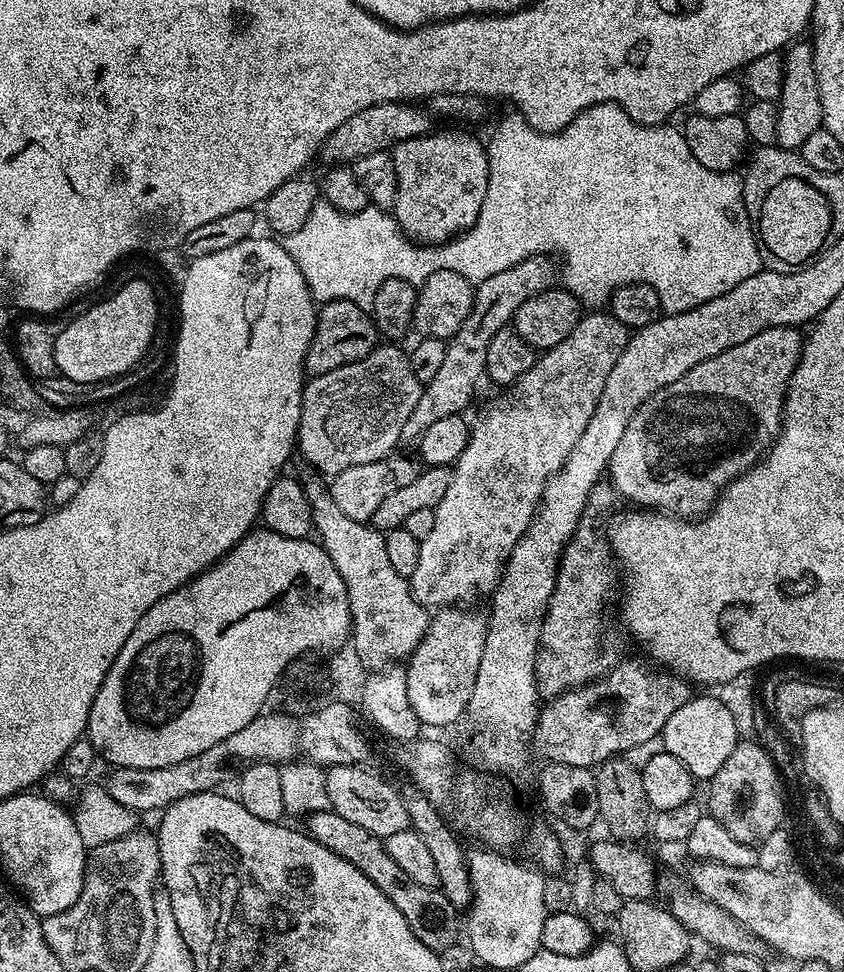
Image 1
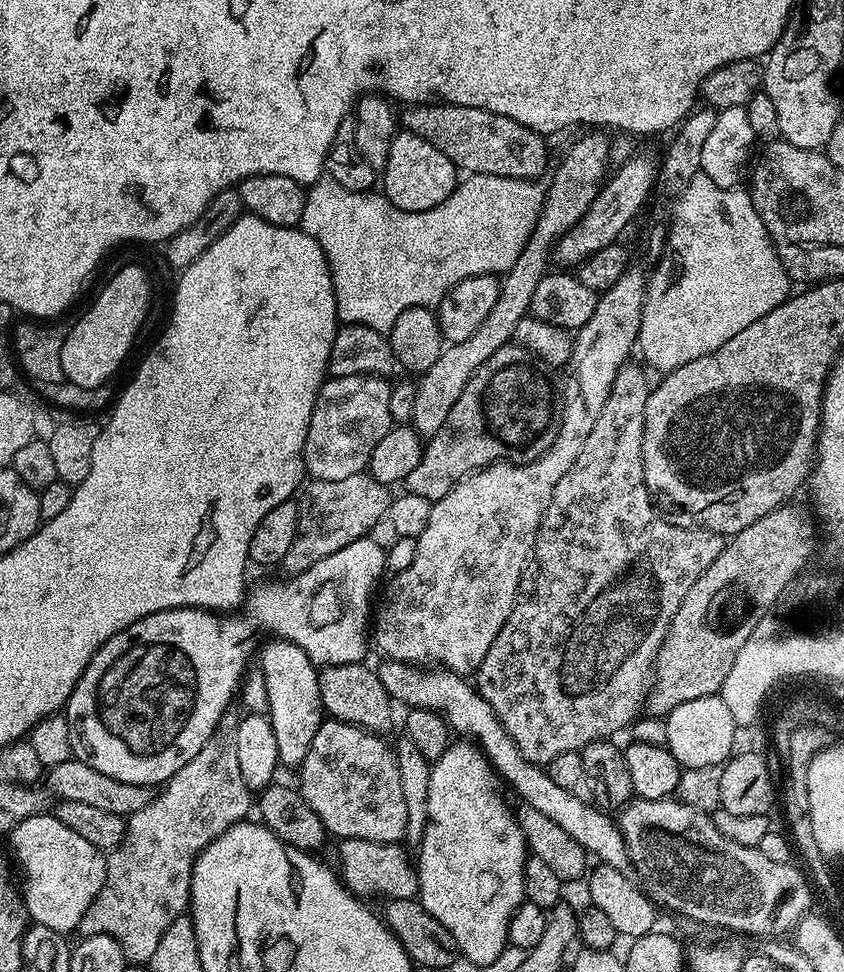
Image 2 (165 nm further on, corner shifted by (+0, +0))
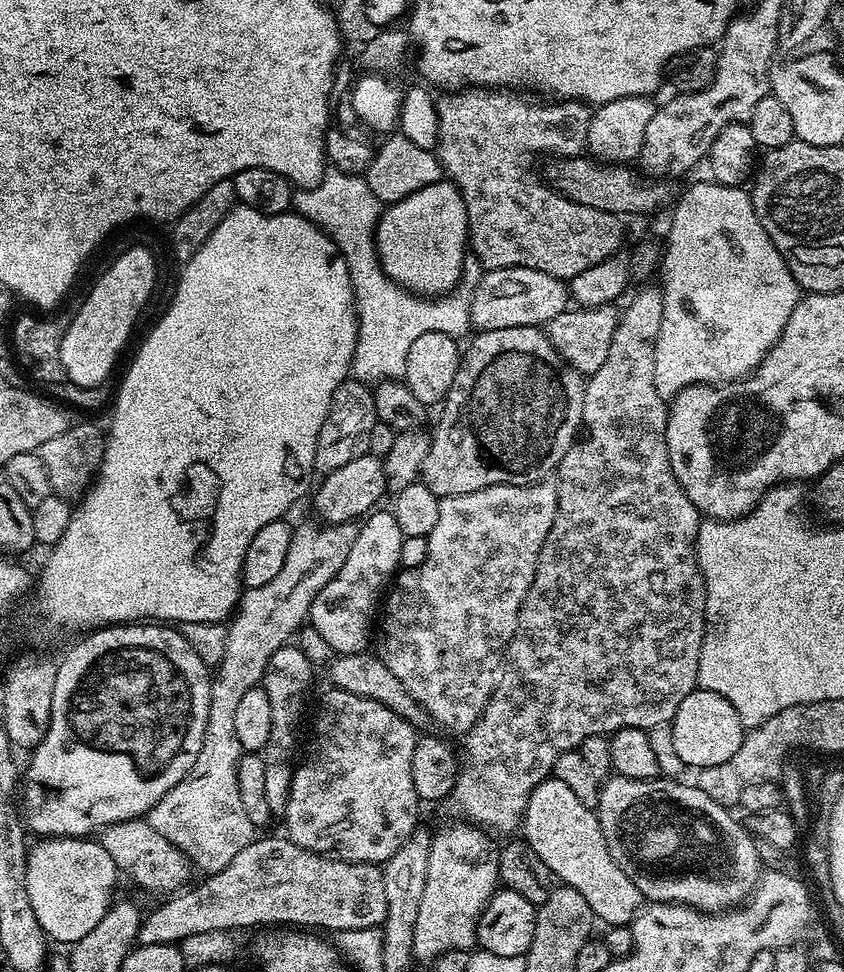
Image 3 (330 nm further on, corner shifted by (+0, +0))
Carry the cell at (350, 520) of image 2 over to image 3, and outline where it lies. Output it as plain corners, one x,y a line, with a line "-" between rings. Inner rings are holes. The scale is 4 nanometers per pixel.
297,523
292,530
290,551
286,554
282,570
278,570
277,576
266,582
266,586
243,589
240,602
227,625
224,653
212,676
210,710
202,750
198,750
198,758
194,758
194,766
182,782
171,788
146,817
148,824
154,826
162,838
182,850
197,873
222,871
230,866
234,854
238,854
238,850
254,838
252,823
250,818
246,818
242,797
238,794
238,762
242,749
234,721
242,697
263,681
268,663
276,651
285,647
291,641
288,639
291,636
293,639
305,627
318,590
322,590
322,586
326,586
326,582
342,570
342,562
350,558
350,546
354,546
357,525
316,524

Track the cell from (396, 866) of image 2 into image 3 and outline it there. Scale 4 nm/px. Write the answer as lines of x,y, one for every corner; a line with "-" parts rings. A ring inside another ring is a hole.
287,835
280,836
264,836
261,838
253,838
246,846
242,846
242,850
238,850
238,854
234,854
234,859
230,861
230,866
226,866
220,872
213,872
205,875
201,884
193,883
191,886
185,887
183,890
169,895
165,904
160,904
152,913
145,915
140,922
140,934
138,937
140,944
179,944
181,940
185,940
190,934
206,934
210,930
222,930
223,932
232,932
236,928
256,928
259,924
301,924
304,930
320,930
316,928
329,928
332,932
343,934
353,932
354,930
373,930
379,929
386,918
386,885
382,882
382,867
379,864
363,864
362,862
354,862
353,860
341,860
338,856
329,856
323,852
311,852
302,846
298,846

